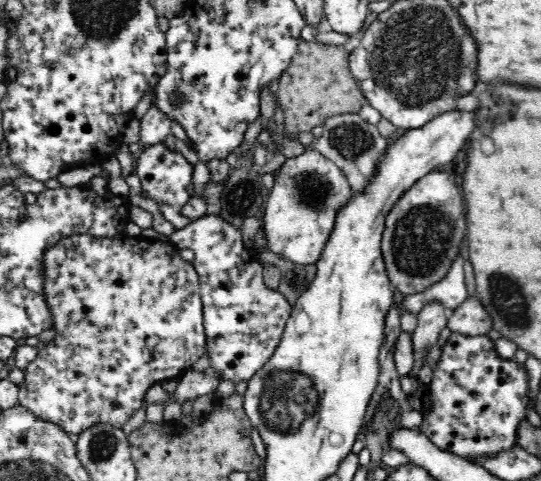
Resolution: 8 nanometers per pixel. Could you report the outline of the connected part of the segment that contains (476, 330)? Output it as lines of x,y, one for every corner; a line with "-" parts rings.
473,296
449,312
447,326
458,335
476,337
487,335
491,330
491,319
482,303

